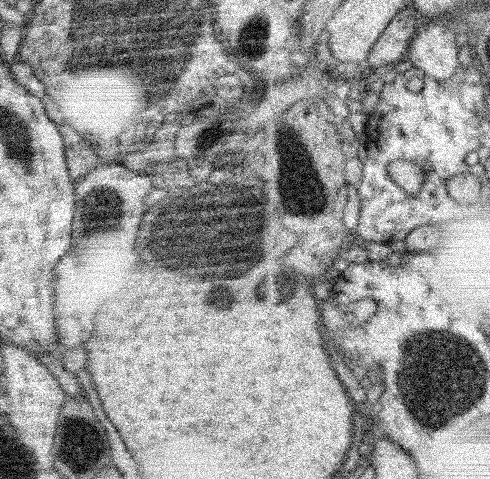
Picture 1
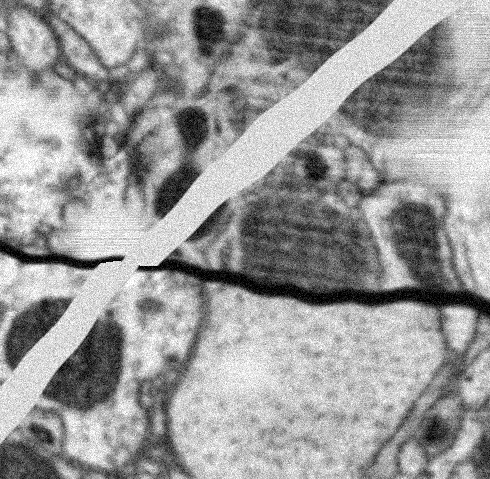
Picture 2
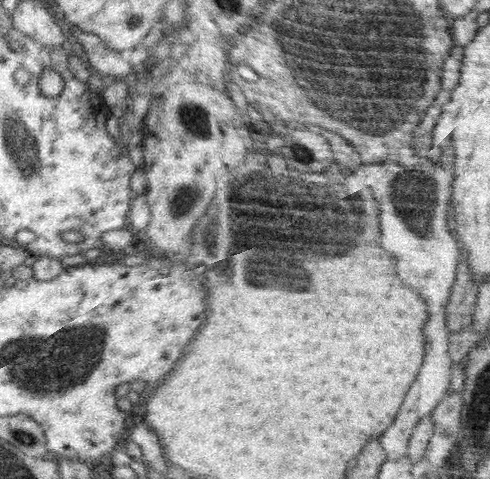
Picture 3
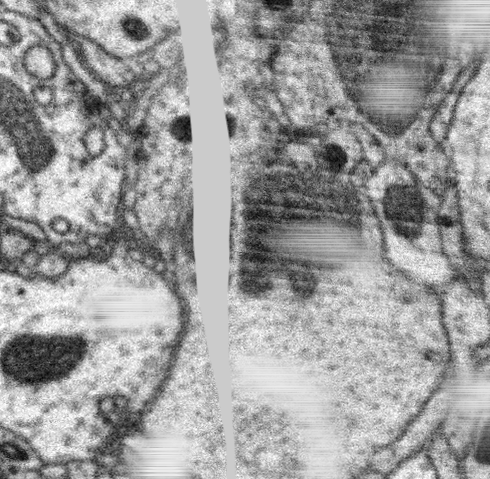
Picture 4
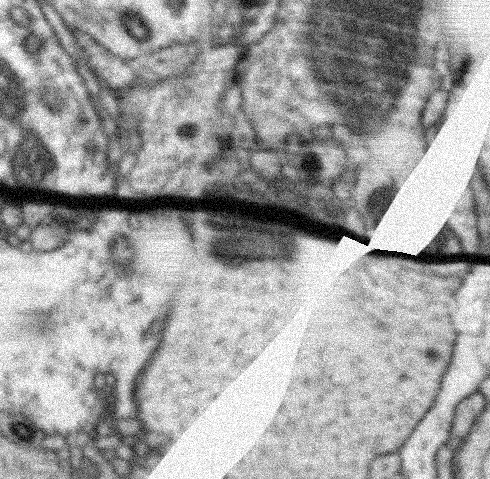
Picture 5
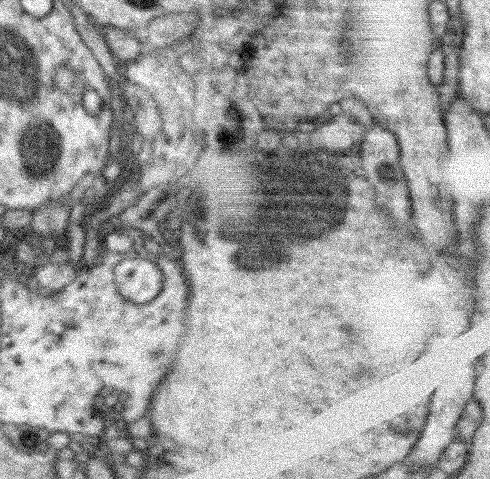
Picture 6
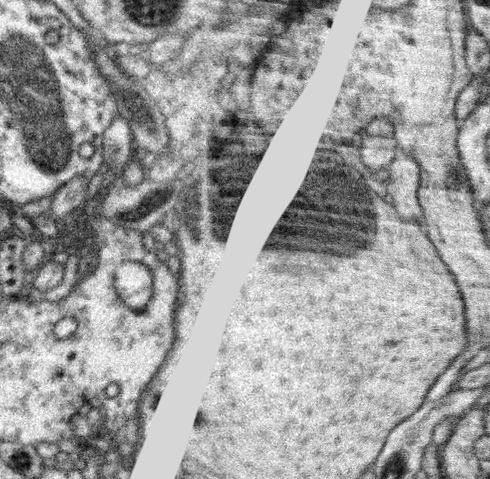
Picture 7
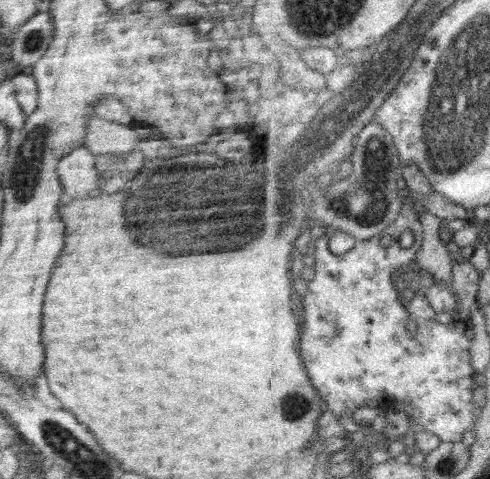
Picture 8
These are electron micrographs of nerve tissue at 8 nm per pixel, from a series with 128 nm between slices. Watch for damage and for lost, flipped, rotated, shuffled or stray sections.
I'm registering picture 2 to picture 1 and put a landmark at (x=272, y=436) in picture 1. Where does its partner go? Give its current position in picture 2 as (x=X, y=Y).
(x=246, y=438)

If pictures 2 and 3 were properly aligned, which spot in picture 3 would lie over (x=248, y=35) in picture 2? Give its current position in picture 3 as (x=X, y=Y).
(x=257, y=31)

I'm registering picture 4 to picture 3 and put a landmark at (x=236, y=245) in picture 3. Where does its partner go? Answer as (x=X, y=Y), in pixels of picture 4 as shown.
(x=252, y=246)

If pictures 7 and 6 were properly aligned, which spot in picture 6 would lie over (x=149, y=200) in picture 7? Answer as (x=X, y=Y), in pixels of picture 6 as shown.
(x=153, y=201)

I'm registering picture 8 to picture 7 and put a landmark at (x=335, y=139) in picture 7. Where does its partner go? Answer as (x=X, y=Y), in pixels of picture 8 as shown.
(x=175, y=134)

